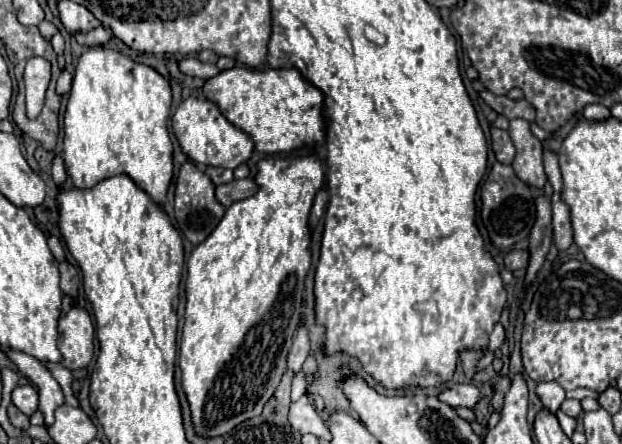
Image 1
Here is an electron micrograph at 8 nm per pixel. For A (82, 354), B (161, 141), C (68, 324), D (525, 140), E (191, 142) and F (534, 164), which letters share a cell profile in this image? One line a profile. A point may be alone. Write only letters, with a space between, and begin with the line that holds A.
A C
B
D F
E

